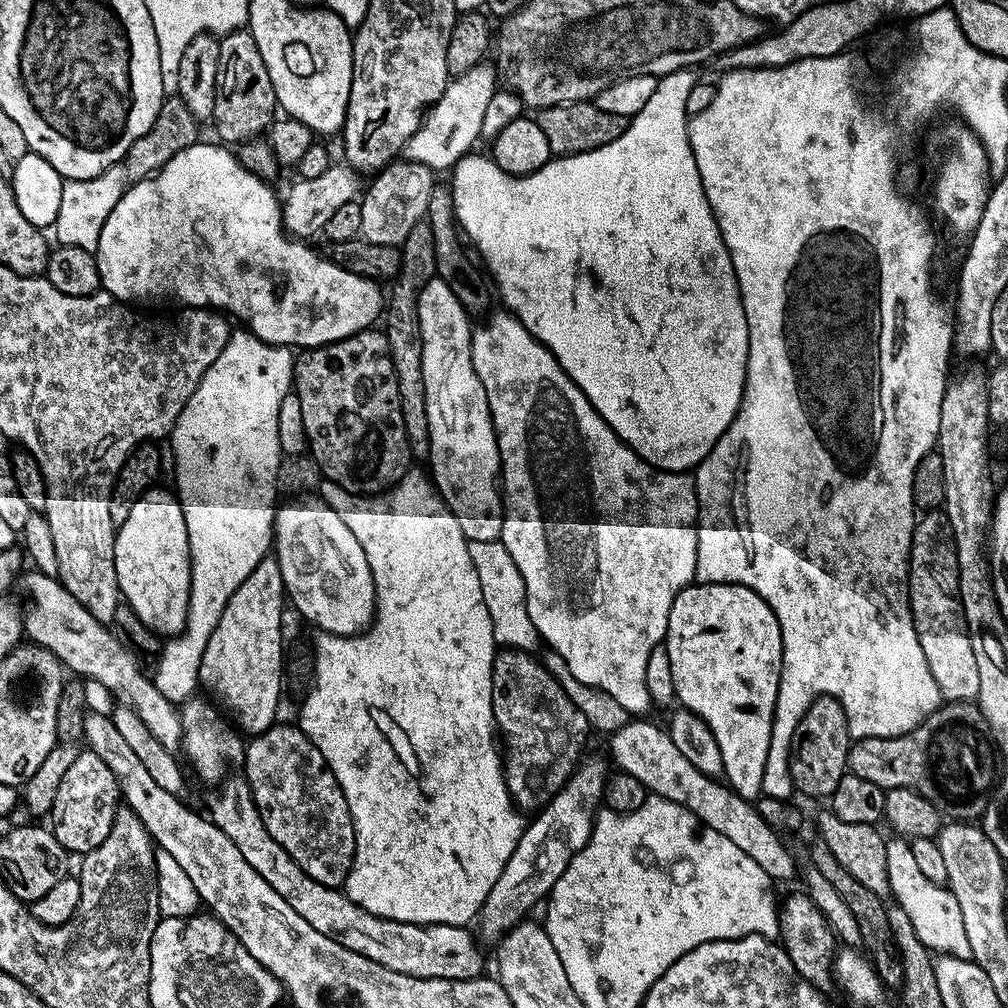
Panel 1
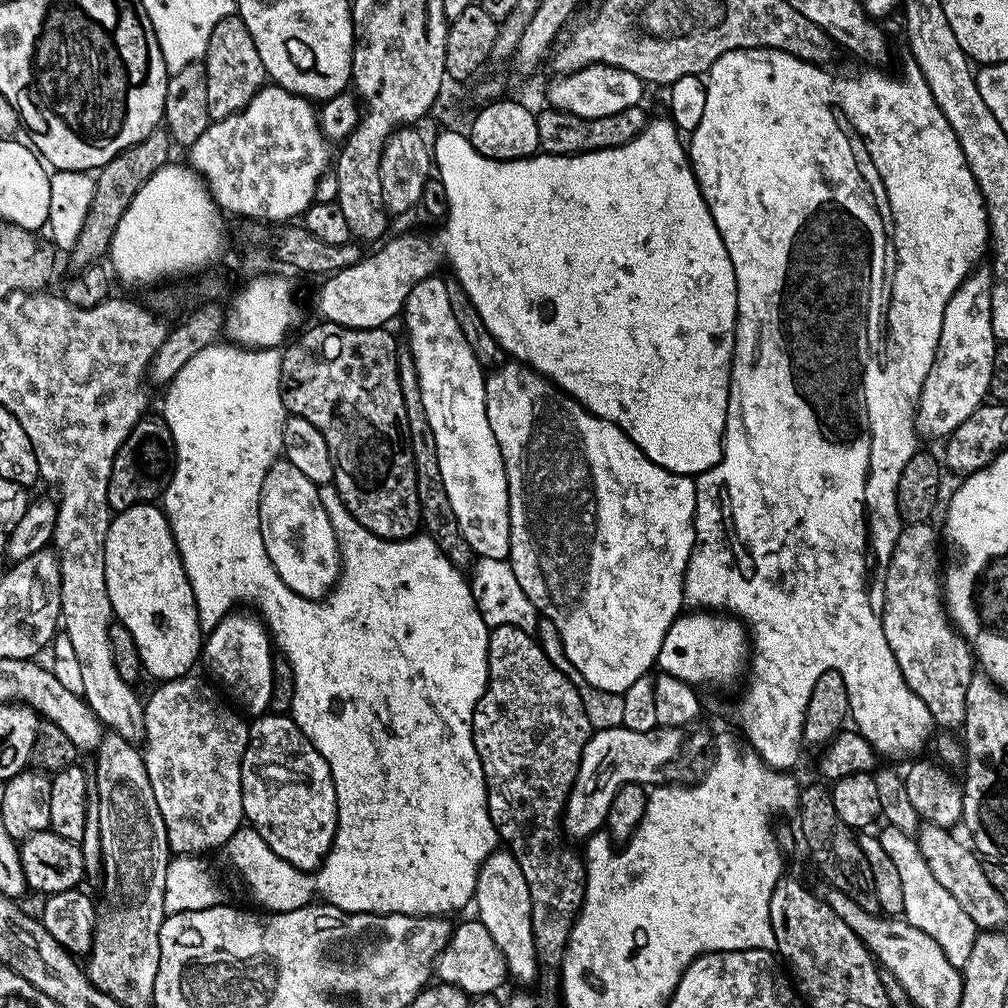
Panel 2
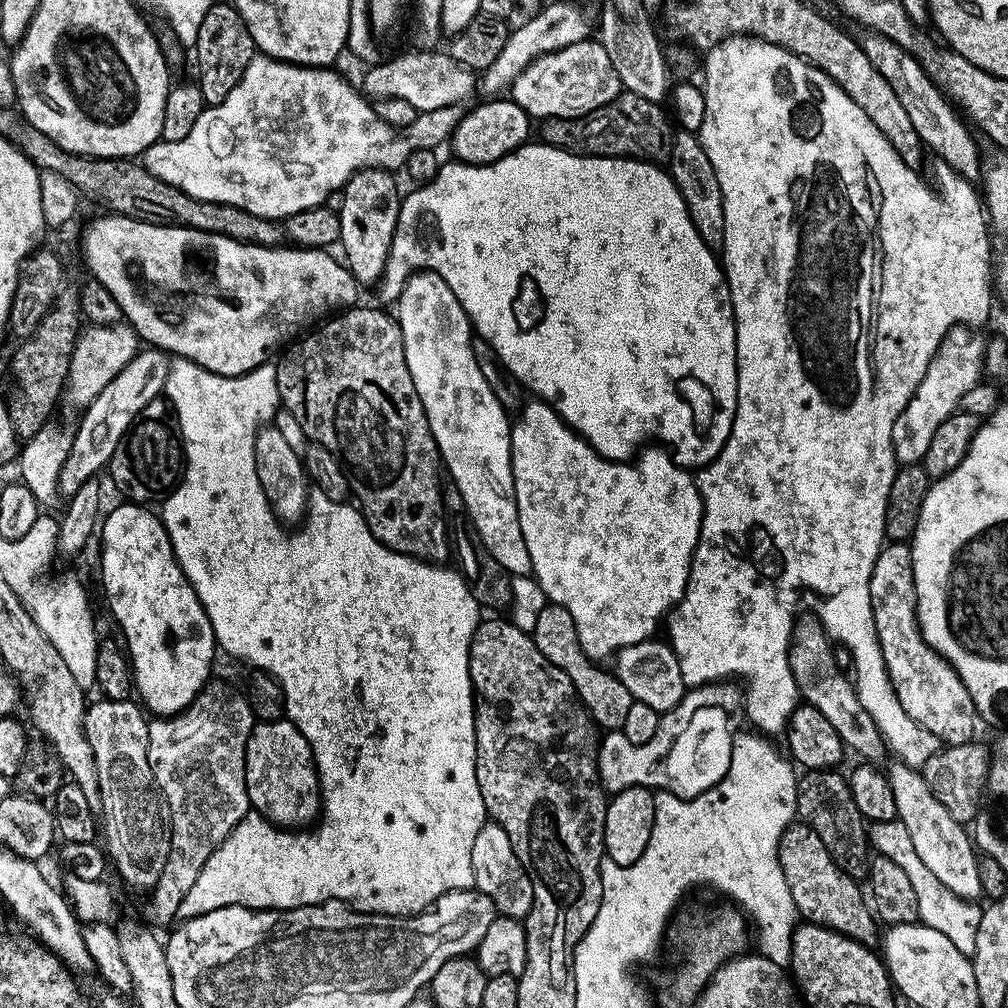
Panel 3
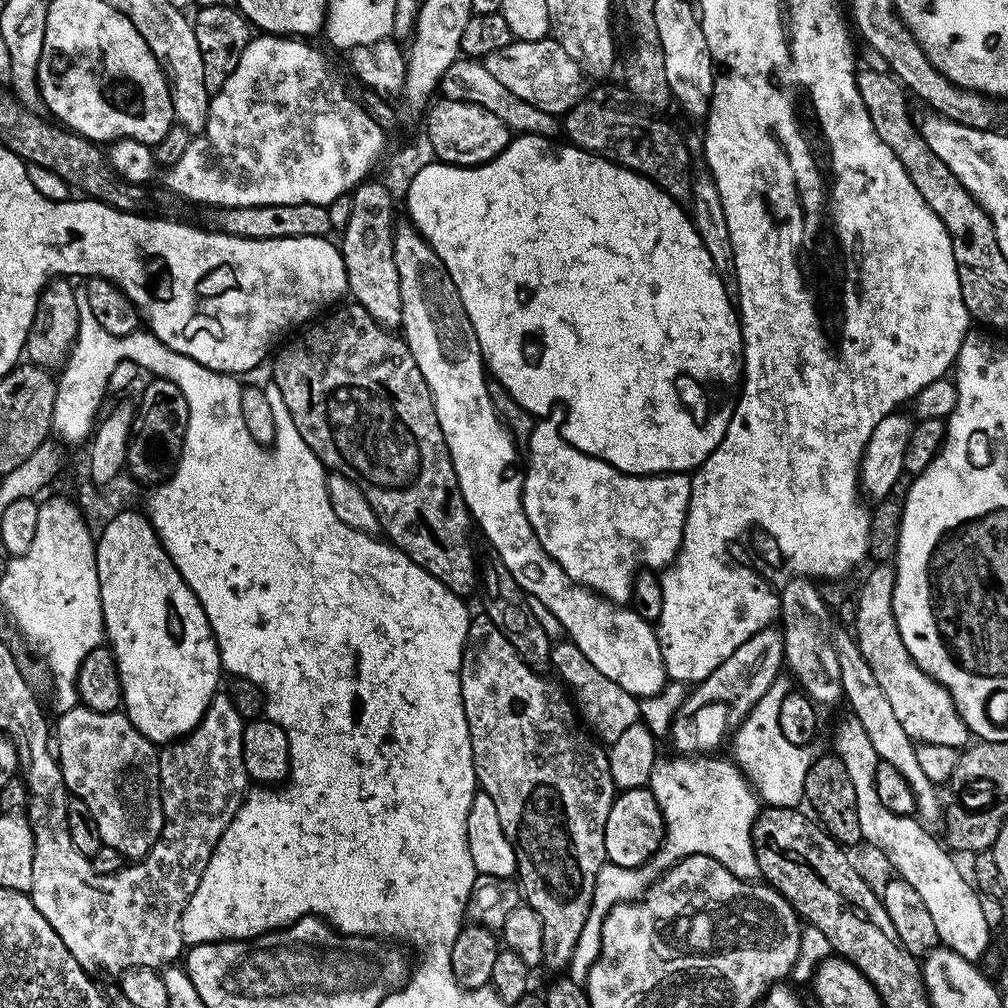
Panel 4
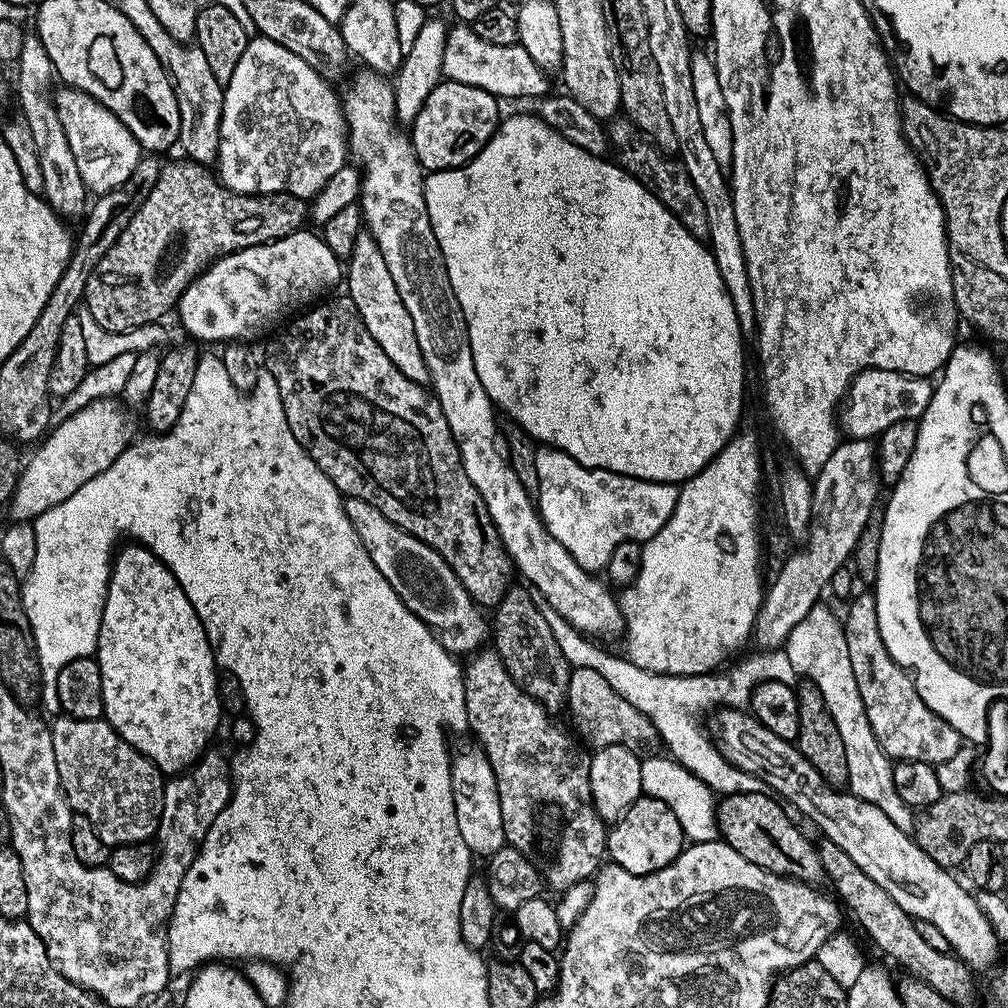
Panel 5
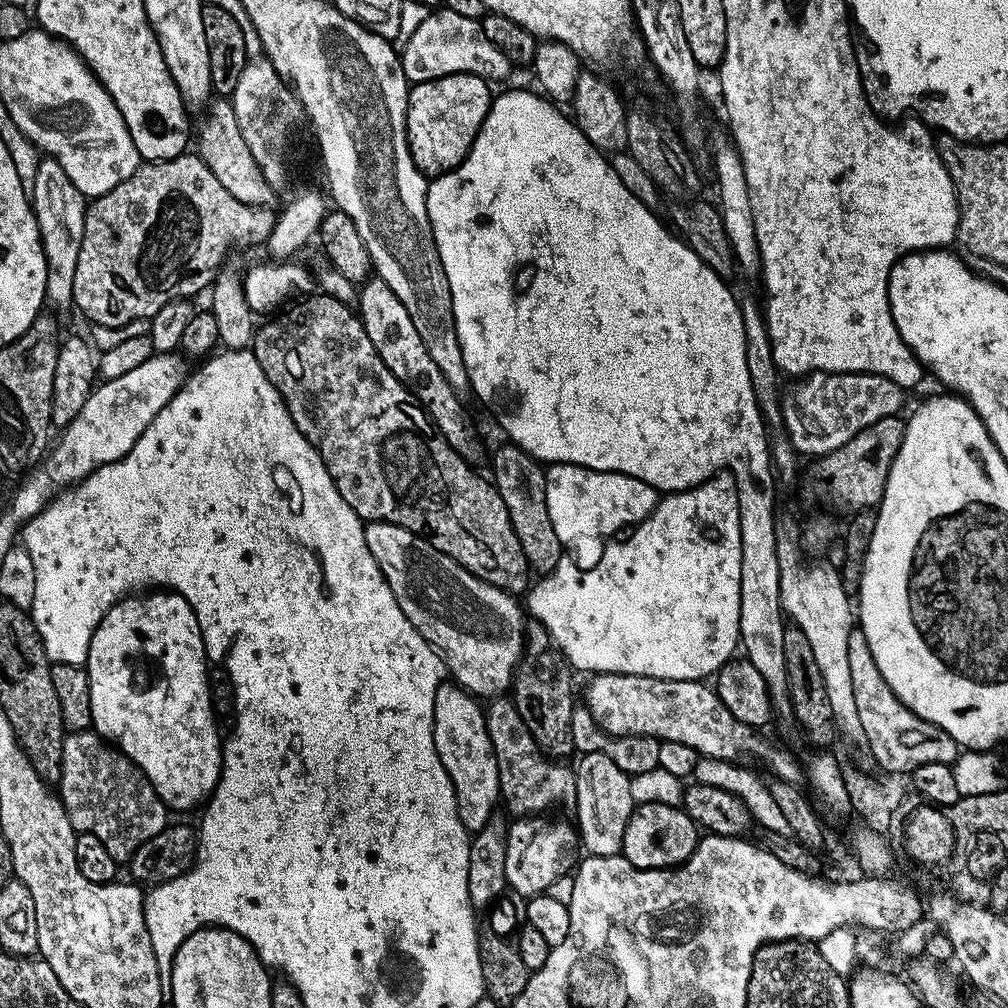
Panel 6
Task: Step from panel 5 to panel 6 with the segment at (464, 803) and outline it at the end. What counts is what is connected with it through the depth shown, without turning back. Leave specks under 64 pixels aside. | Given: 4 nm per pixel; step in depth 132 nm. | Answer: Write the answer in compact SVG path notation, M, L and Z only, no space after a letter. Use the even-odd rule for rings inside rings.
M445 682L440 685L434 698L432 723L438 758L454 786L458 818L462 818L462 826L472 834L480 832L486 822L492 819L501 799L498 762L492 753L492 743L484 717L485 709L482 704L480 708L480 704L477 697L465 692L459 684Z

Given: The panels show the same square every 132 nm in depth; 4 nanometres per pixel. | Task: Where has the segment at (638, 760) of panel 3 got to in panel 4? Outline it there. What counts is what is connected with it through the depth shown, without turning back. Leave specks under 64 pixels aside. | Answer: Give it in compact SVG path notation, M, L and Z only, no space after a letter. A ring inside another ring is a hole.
M776 626L763 628L758 634L746 638L730 658L726 658L705 680L699 681L687 693L683 707L677 709L671 721L670 737L684 754L696 754L707 744L716 744L731 729L744 719L748 711L769 690L785 667L783 634Z

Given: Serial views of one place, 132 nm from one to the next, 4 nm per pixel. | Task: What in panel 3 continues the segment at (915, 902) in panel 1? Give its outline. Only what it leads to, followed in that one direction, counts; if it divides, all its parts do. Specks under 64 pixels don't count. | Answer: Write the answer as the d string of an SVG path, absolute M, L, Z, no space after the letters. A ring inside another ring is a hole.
M894 819L890 822L878 822L868 828L868 838L871 847L881 856L890 859L901 867L900 874L910 880L913 886L914 898L918 898L918 910L920 911L919 923L930 926L934 930L939 930L941 934L946 934L962 954L969 958L974 954L974 942L978 938L978 922L982 911L979 903L964 900L958 894L946 890L930 870L926 870L922 858L918 858L918 853L914 851L914 842L910 842L910 833L906 826L902 826L900 820Z

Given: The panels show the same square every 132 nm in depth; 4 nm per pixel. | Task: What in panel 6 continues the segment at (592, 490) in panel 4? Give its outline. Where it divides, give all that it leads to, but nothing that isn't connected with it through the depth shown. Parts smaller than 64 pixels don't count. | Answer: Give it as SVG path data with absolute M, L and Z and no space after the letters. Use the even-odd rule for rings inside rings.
M550 464L544 477L546 510L550 510L554 534L558 534L561 546L572 551L580 570L592 570L599 564L601 553L595 548L596 540L615 537L623 528L628 530L641 524L658 503L658 489L621 472L599 472L577 464Z

